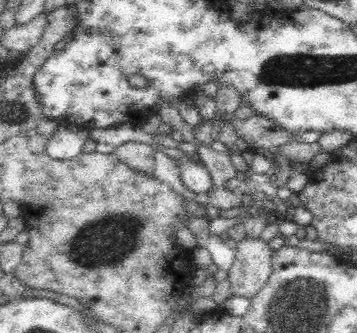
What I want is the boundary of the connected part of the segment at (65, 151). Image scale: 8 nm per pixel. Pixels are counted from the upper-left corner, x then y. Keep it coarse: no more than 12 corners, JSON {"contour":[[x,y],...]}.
{"contour":[[61,126],[49,138],[46,154],[73,163],[83,153],[89,132]]}

